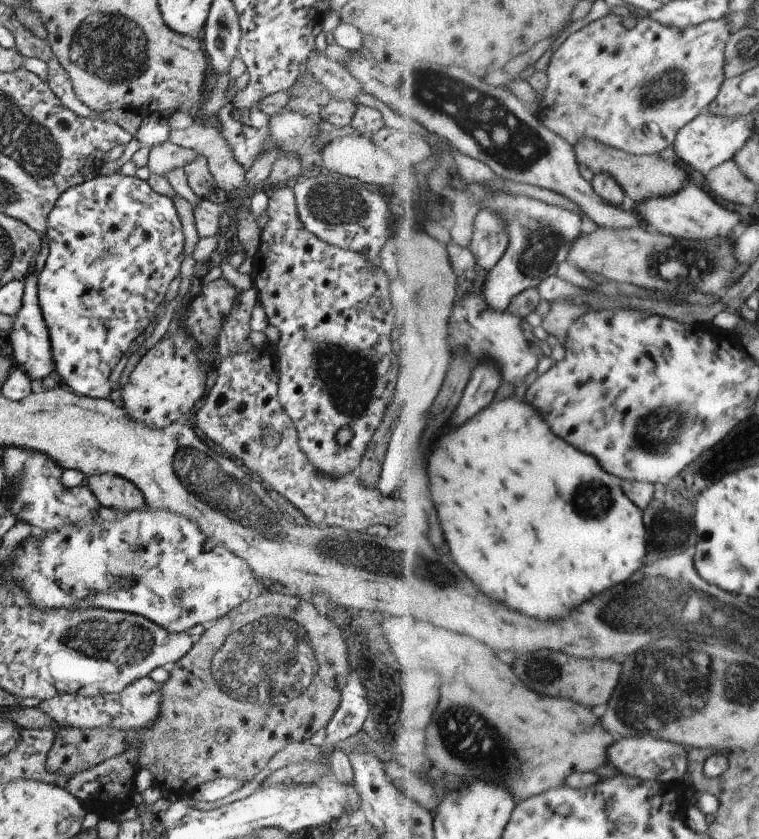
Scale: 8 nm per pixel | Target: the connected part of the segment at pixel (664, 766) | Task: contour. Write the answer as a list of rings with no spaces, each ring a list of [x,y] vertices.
[[[636,736],[614,740],[607,752],[609,764],[621,774],[644,781],[678,783],[689,772],[689,749],[685,746],[660,739],[658,736]]]

